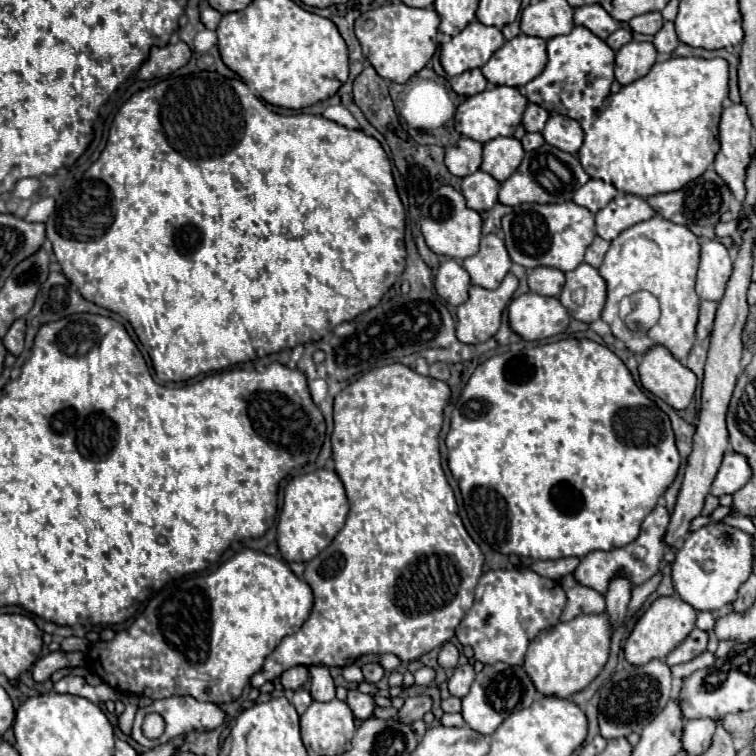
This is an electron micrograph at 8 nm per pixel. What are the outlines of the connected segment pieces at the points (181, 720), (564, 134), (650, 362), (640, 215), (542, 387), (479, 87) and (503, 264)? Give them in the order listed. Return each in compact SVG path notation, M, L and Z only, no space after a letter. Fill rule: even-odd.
M175 695L175 697L169 697L169 699L161 699L161 701L153 701L153 705L149 705L149 707L143 707L143 709L137 709L137 715L135 715L135 723L133 723L133 733L131 733L131 737L139 743L139 745L143 745L143 747L147 747L147 749L153 749L153 747L159 747L159 745L163 745L163 743L169 743L171 739L175 739L175 737L181 737L181 735L187 735L187 733L191 733L191 731L199 731L199 733L207 733L207 731L213 731L213 729L217 729L221 723L223 723L223 719L225 719L225 715L223 715L223 711L215 705L215 703L205 703L205 701L197 701L195 697L191 697L191 695L183 695L183 697L179 697L179 695ZM147 713L159 713L159 715L163 715L163 719L165 719L165 723L167 723L167 727L165 727L165 733L159 737L159 739L147 739L143 733L141 733L141 723L143 723L143 717L147 715Z
M559 115L549 117L541 135L549 145L571 155L575 155L583 145L583 129L579 121L569 117L559 117Z
M651 347L639 365L641 385L675 411L683 411L695 393L695 373L683 367L665 347Z
M617 195L605 209L597 211L597 235L605 241L613 241L621 231L655 215L657 211L645 199L633 195Z
M561 339L555 343L525 347L523 351L507 351L487 359L467 381L453 409L451 429L445 443L449 449L449 469L459 483L469 521L473 523L481 539L499 553L511 553L525 559L583 557L591 551L611 551L635 541L641 521L657 505L659 497L671 485L679 469L679 453L675 447L669 417L635 385L629 369L611 349L589 339Z
M471 69L471 71L465 71L459 77L455 77L451 87L453 87L453 91L457 95L471 97L471 95L477 95L477 93L485 91L487 89L487 81L485 81L481 69Z
M497 235L481 237L481 249L463 261L471 283L483 289L495 289L511 269L511 259L503 239Z

